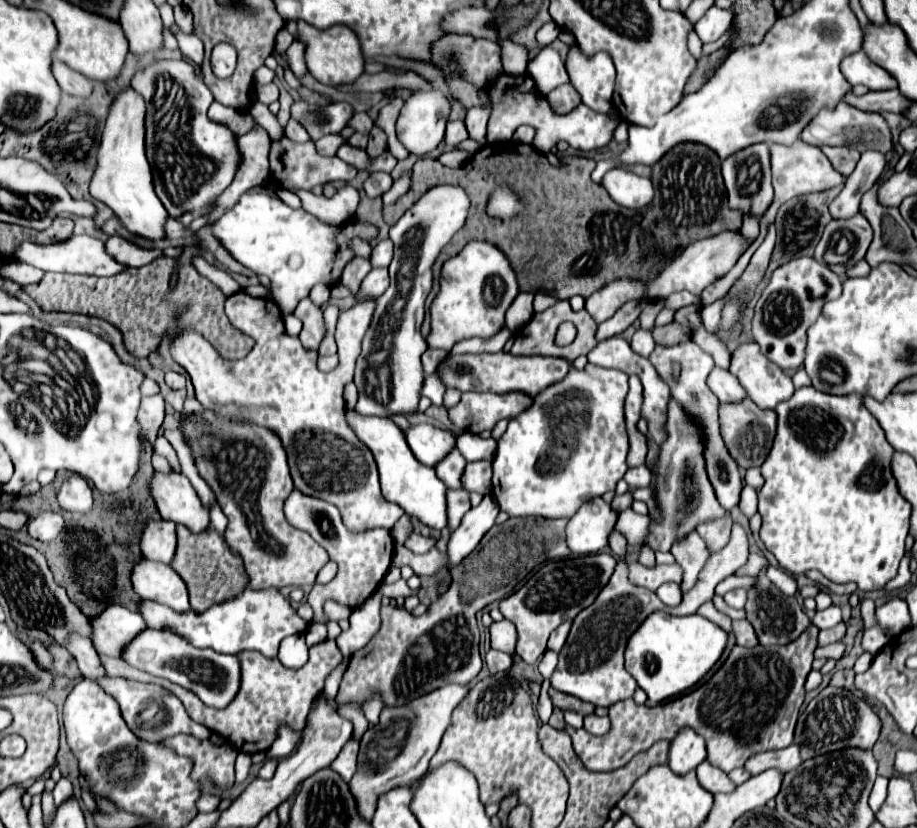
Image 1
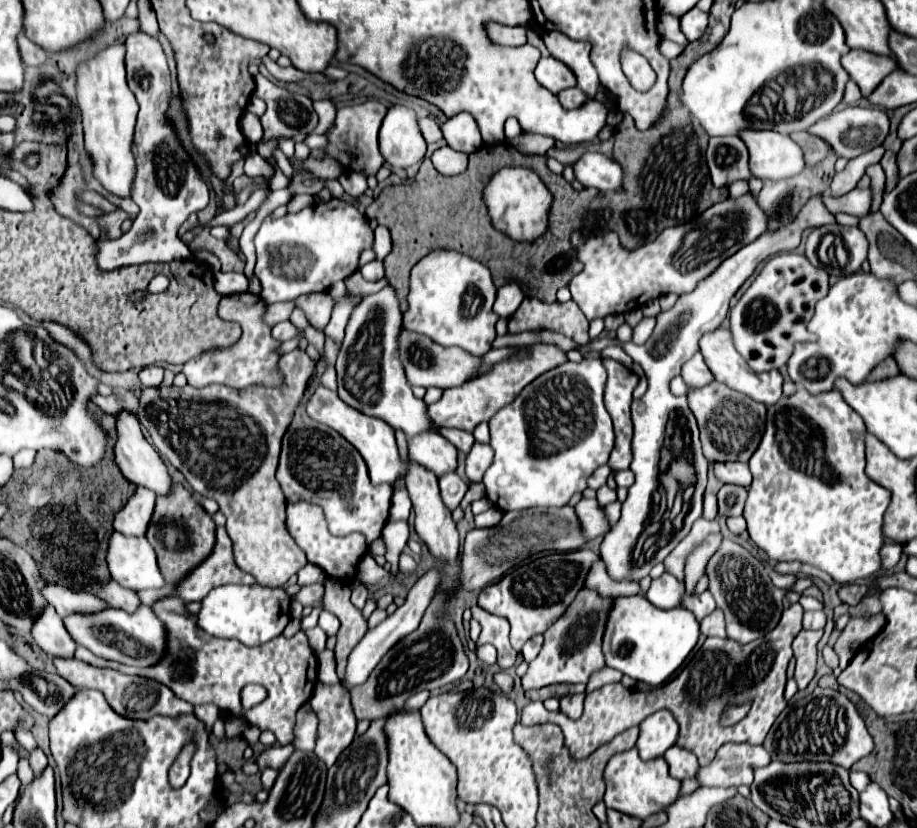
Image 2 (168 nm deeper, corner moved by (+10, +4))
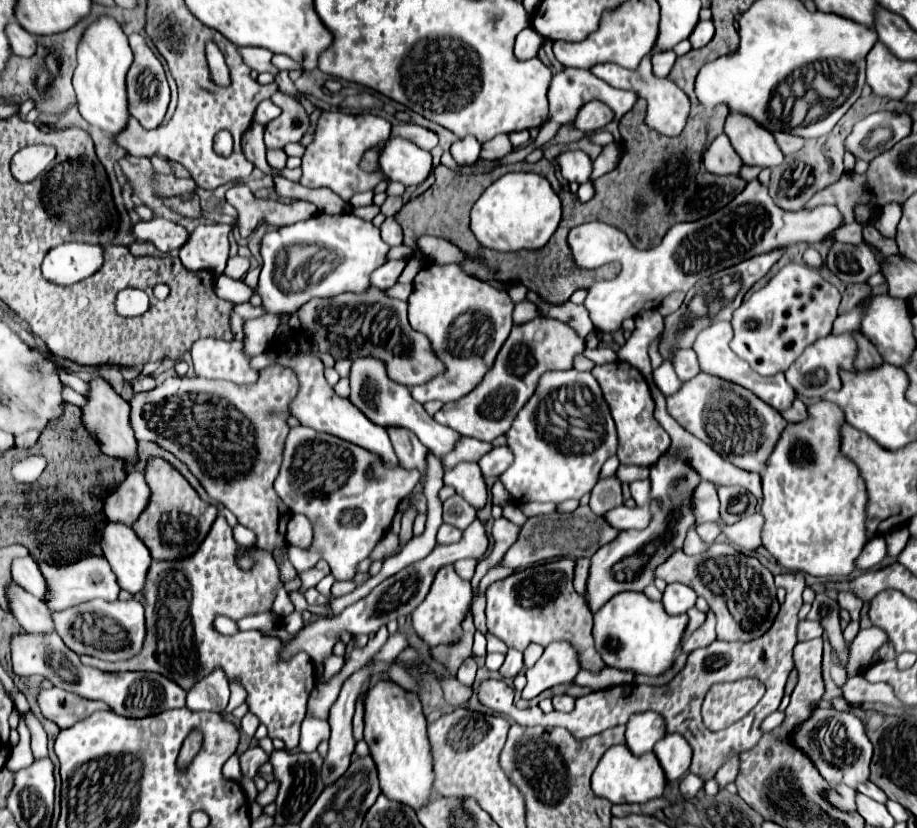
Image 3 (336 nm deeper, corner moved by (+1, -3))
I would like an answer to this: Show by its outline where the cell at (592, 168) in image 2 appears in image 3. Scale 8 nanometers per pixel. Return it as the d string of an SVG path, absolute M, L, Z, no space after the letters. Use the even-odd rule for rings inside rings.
M563 152L559 156L559 166L561 166L561 174L569 180L569 182L591 182L591 172L593 172L593 160L581 152Z

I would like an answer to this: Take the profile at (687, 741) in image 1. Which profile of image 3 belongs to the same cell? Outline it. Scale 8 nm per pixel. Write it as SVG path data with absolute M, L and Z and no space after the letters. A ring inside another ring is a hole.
M641 712L631 716L627 724L627 746L635 756L653 752L655 744L665 738L665 720L657 712Z

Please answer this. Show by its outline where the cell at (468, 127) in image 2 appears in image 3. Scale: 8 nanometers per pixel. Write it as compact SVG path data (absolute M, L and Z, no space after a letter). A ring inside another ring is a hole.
M465 136L451 146L451 154L459 164L475 164L479 160L479 142L475 136Z

